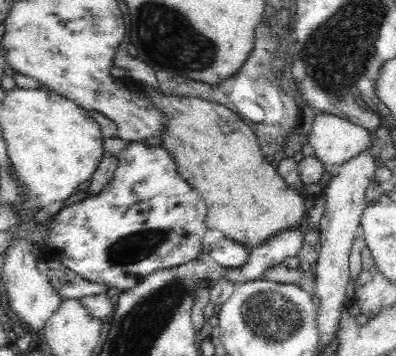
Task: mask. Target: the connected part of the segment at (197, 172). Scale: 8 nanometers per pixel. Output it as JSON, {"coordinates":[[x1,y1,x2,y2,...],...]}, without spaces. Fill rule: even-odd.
{"coordinates":[[140,83,142,93,146,95,168,118,168,124,162,131,162,146,173,156,181,177,193,189,199,192,208,207,206,226,208,229,217,229,233,242,241,245,247,243,252,248,264,244,270,237,287,230,296,230,306,219,309,210,308,199,303,199,287,182,279,176,275,167,271,166,262,154,256,135,242,118,233,113,223,102,211,102,197,97,179,97,165,95,153,88],[219,119,227,119,235,127,231,135,223,135,217,127]]}

